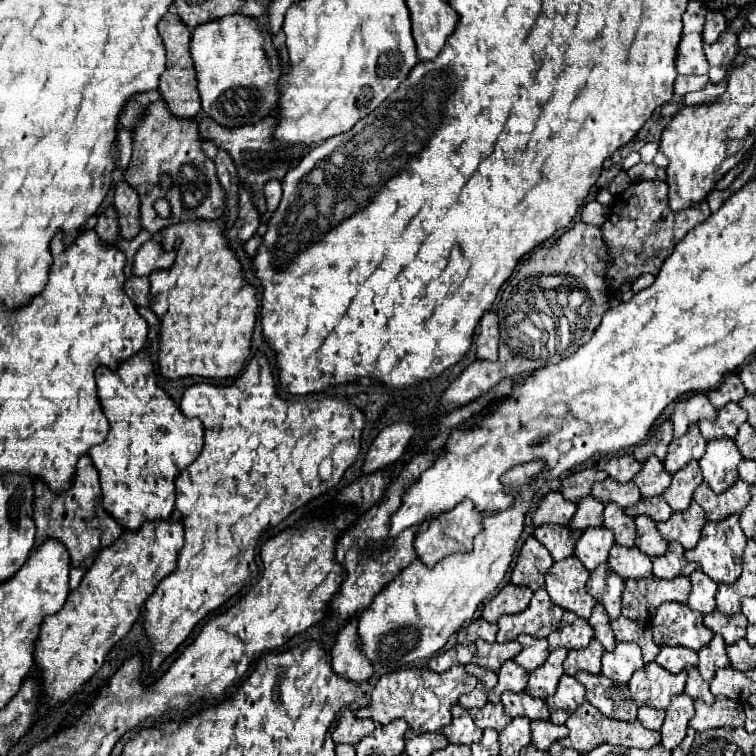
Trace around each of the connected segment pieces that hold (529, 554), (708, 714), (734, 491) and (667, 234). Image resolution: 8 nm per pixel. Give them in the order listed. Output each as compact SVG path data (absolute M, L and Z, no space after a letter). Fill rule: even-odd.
M529 538L523 544L521 554L515 562L511 582L517 586L531 588L535 592L545 584L545 574L551 568L551 564L553 564L551 554L535 538Z
M717 696L713 706L707 706L703 700L695 700L695 716L691 718L691 726L697 732L709 730L709 728L719 728L719 726L743 726L743 706L741 702Z
M741 478L725 492L721 494L715 494L711 488L707 488L707 482L703 482L695 494L693 494L693 500L705 510L707 514L707 520L711 522L717 522L717 520L725 520L727 516L731 514L741 514L743 508L747 506L749 502L749 484L743 482Z
M659 180L633 182L623 194L625 194L623 208L611 210L611 218L603 224L603 238L611 254L607 284L613 292L617 292L625 280L633 282L645 272L657 276L661 270L661 262L673 252L675 244L681 242L683 236L693 226L697 226L699 222L705 222L705 218L711 214L705 200L699 202L699 206L689 206L687 210L681 210L681 212L669 210L667 184ZM627 194L631 196L627 198Z

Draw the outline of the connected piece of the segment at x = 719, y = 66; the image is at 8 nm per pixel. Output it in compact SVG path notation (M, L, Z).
M727 28L715 44L704 44L704 53L709 62L709 80L711 82L721 82L727 76L727 68L733 62L733 58L737 56L737 32Z

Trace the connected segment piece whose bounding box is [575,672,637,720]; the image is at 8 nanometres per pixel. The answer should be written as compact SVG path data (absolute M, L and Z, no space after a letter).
M577 672L575 678L587 688L587 700L607 718L615 718L615 720L635 720L637 718L637 704L631 700L631 694L629 694L629 688L627 684L619 684L619 682L613 682L609 678L605 678L603 674L587 674L587 672Z

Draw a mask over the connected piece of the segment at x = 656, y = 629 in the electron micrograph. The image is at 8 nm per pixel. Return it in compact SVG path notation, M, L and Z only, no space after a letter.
M663 604L653 618L653 640L659 646L685 646L699 650L713 638L713 632L703 624L703 616L687 604Z

